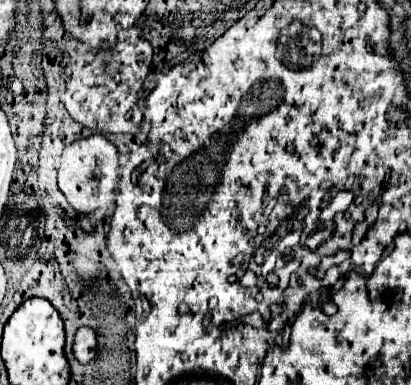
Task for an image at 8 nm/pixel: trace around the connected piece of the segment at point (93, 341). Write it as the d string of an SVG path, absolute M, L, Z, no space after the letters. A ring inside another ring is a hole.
M79 328L75 334L75 342L73 342L73 352L77 356L77 360L81 364L87 364L93 360L95 352L97 352L97 338L95 338L95 330L93 328Z

